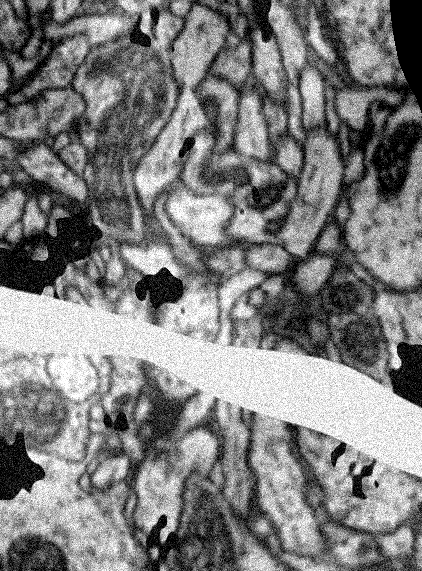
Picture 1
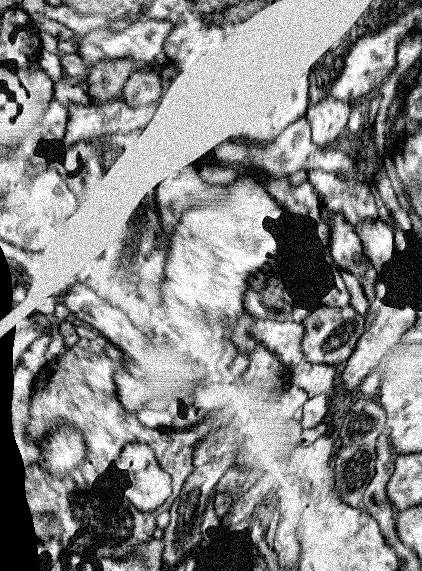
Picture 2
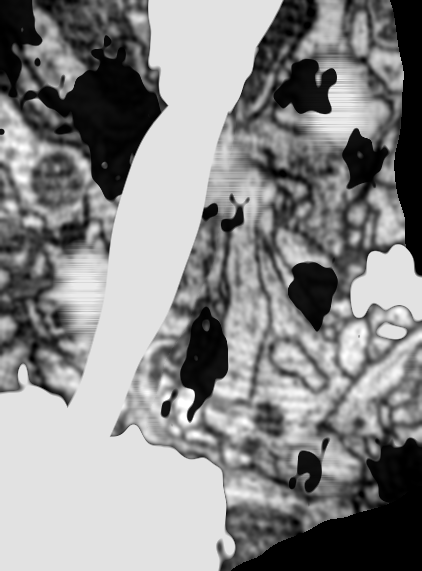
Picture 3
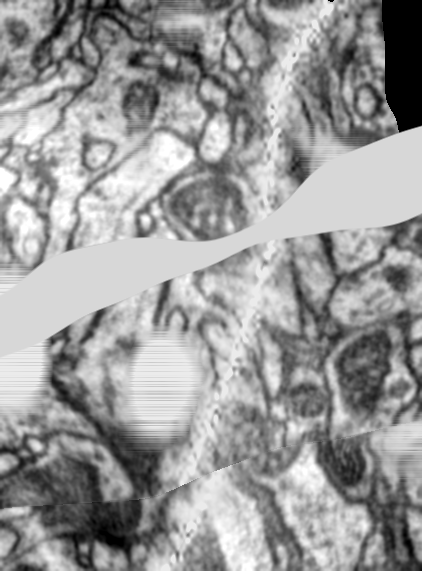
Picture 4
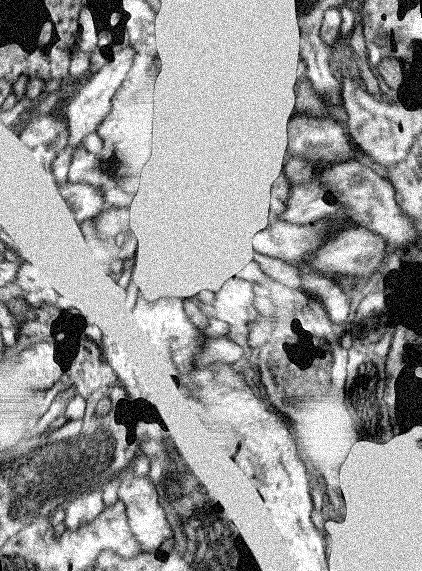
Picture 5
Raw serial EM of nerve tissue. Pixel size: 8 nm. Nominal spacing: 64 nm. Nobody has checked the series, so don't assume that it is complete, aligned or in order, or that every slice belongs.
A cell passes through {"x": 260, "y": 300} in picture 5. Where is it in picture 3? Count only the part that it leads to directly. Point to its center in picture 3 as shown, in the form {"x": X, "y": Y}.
{"x": 91, "y": 230}

